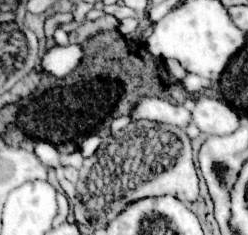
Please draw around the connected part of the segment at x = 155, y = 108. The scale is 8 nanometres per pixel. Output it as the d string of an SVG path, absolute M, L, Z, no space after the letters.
M140 98L130 108L130 120L152 120L152 122L164 122L174 124L178 128L186 128L190 124L190 112L184 106L170 104L160 98Z

